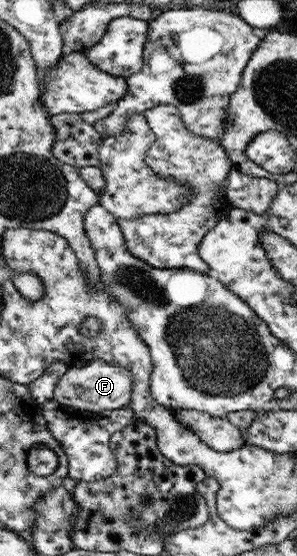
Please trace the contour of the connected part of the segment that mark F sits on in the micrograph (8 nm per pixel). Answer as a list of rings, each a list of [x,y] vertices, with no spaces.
[[[90,360],[84,365],[70,367],[58,380],[53,399],[59,404],[94,413],[105,409],[129,407],[133,393],[133,375],[124,366],[104,360]]]

